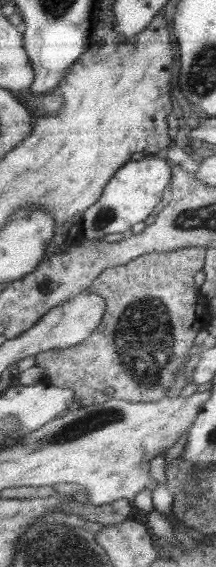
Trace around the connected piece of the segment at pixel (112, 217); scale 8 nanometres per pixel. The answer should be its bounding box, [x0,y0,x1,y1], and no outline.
[80,155,171,239]

